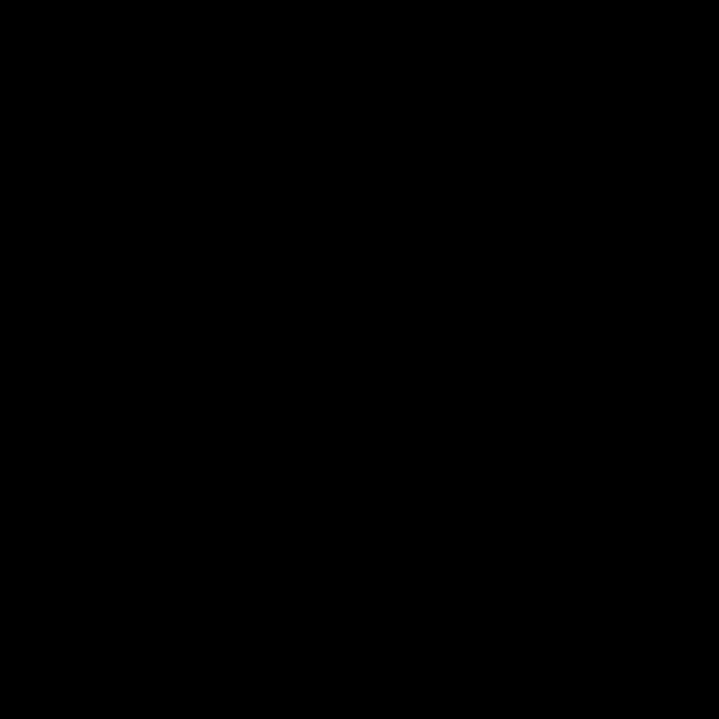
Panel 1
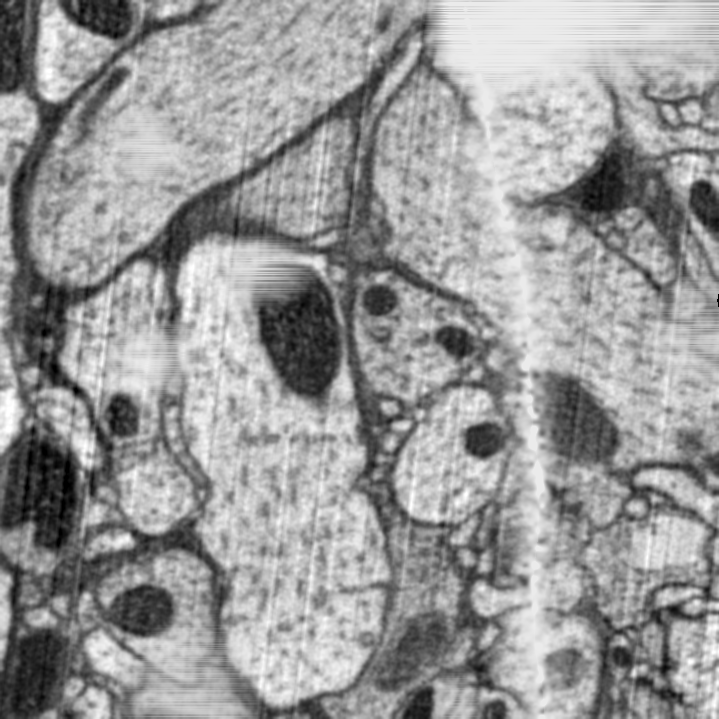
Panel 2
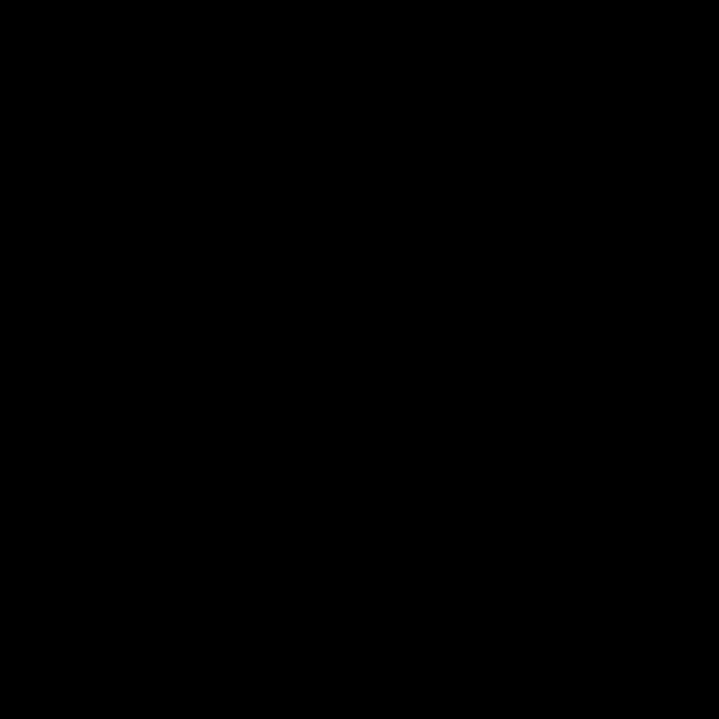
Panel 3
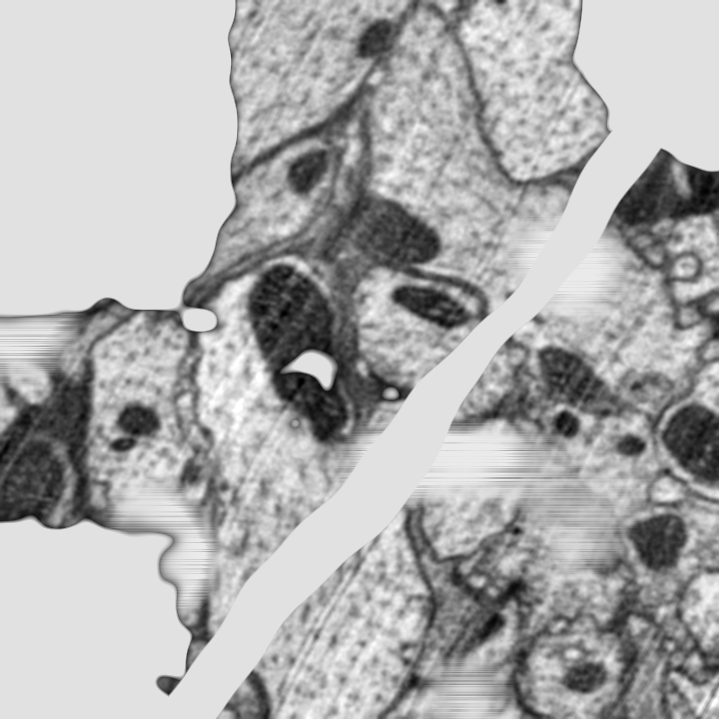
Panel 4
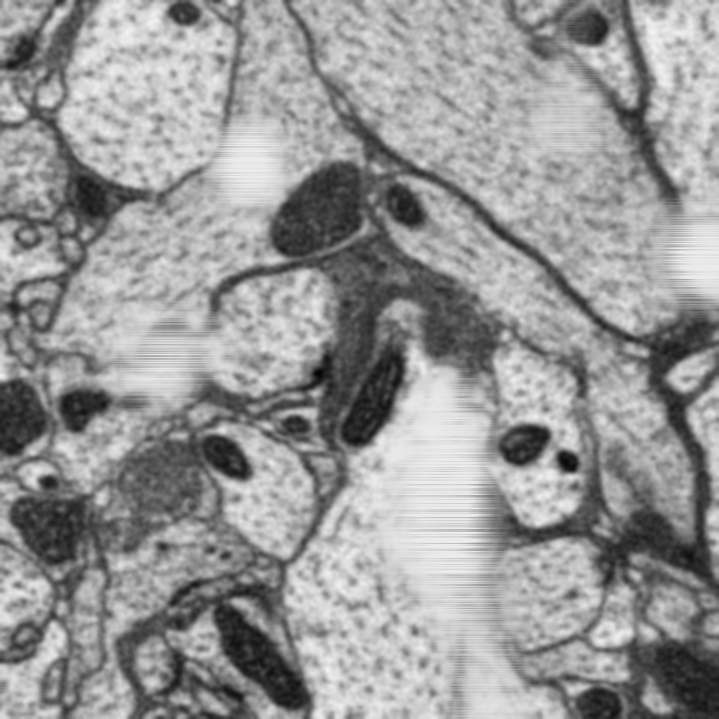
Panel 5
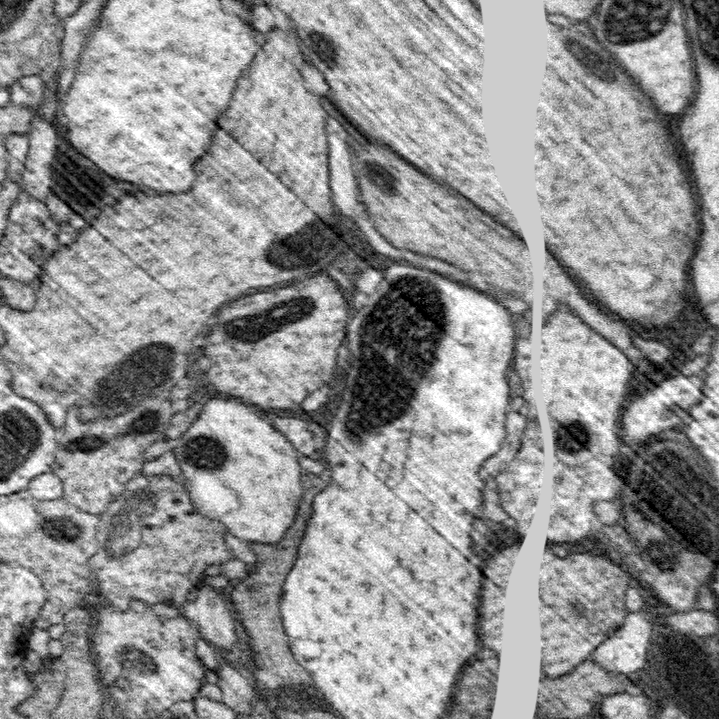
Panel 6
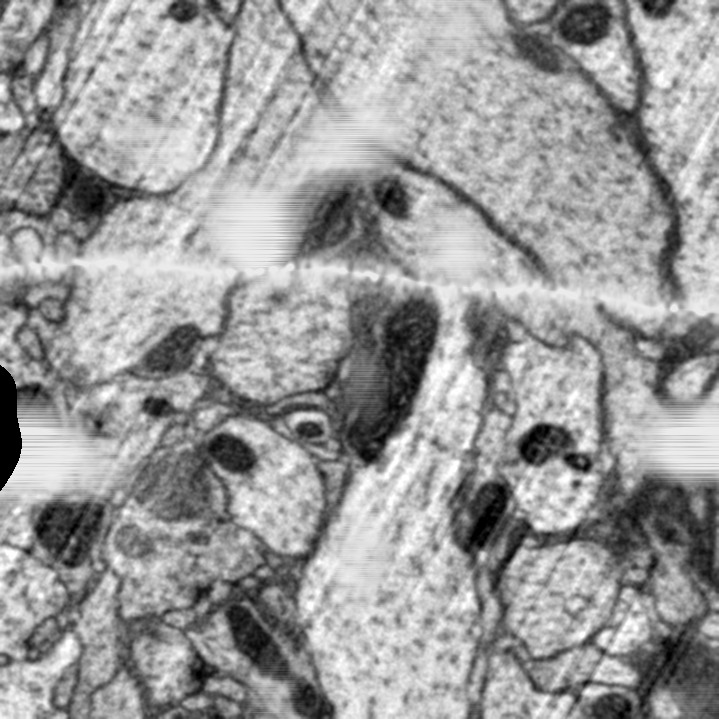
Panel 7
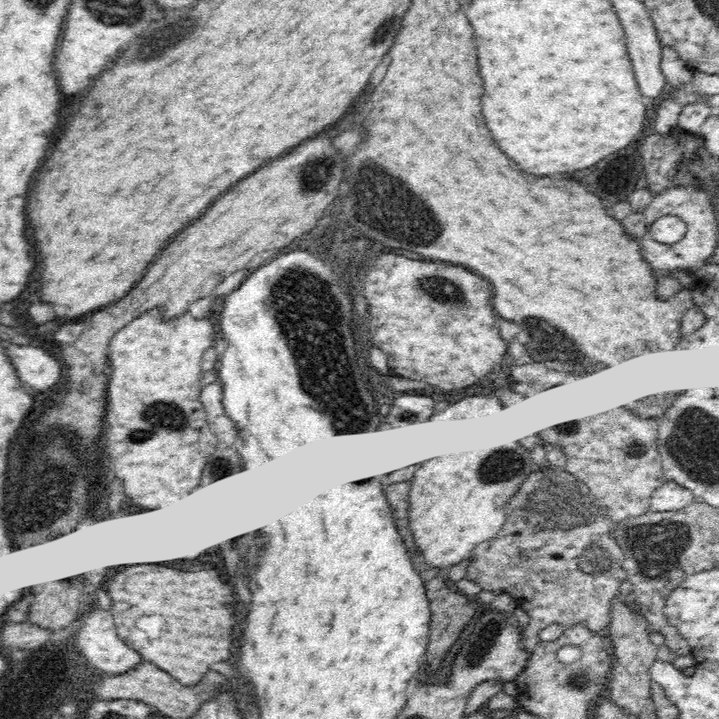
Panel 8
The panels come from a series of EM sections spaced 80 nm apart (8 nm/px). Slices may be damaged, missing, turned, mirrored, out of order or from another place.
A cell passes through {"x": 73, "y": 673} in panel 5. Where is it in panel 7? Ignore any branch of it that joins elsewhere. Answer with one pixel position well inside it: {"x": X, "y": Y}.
{"x": 99, "y": 629}

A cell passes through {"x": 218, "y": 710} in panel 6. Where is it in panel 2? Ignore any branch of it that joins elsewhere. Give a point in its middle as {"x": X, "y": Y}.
{"x": 463, "y": 711}

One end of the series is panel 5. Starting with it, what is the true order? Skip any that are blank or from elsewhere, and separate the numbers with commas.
5, 7, 8, 4, 6, 2

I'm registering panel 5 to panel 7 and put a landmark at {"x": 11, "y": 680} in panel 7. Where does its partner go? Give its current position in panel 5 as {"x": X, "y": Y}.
{"x": 2, "y": 679}

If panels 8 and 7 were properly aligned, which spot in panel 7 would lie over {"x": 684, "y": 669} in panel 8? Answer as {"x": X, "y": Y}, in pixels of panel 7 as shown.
{"x": 48, "y": 653}

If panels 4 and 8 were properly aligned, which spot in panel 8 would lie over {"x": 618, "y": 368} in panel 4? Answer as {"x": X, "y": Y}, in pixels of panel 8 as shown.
{"x": 601, "y": 340}

